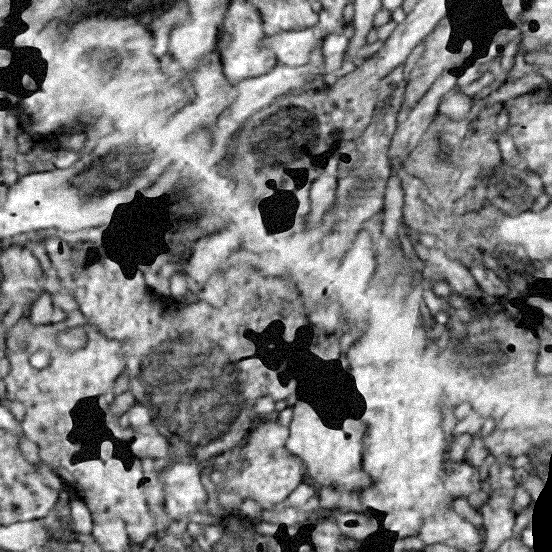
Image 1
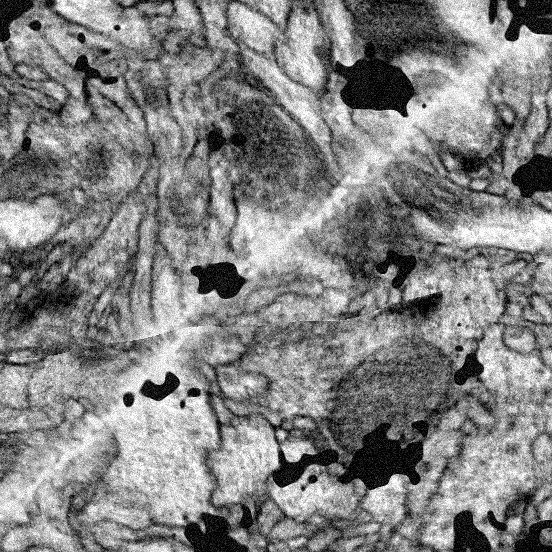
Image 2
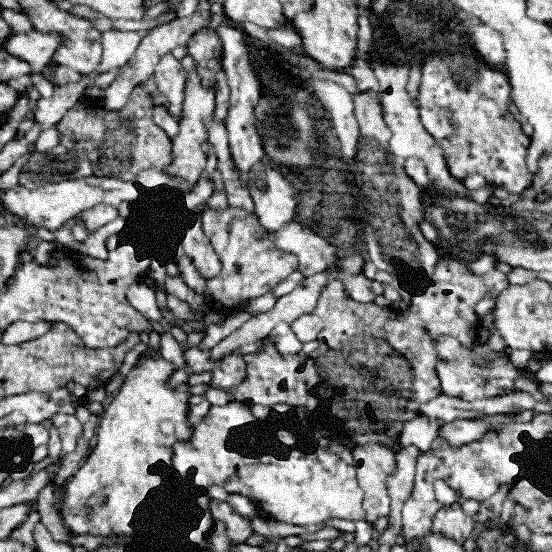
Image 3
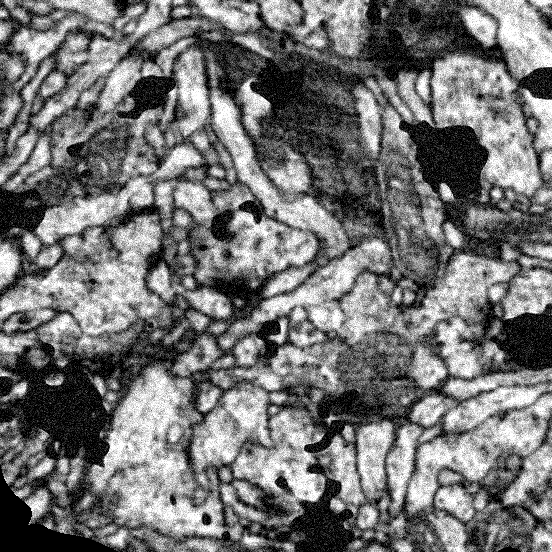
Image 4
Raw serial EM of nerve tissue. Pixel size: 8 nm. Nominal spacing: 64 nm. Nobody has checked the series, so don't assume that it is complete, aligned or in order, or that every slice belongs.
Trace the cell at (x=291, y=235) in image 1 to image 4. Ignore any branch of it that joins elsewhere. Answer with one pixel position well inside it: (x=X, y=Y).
(x=256, y=247)

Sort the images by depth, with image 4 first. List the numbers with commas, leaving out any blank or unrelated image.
4, 3, 2, 1

